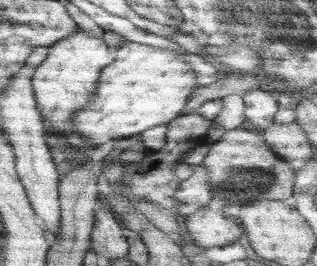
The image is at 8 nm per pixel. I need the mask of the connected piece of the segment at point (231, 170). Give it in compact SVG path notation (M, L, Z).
M227 130L211 144L201 166L211 183L212 198L221 198L226 206L243 206L261 198L285 200L293 192L295 171L267 146L263 136L247 130Z

